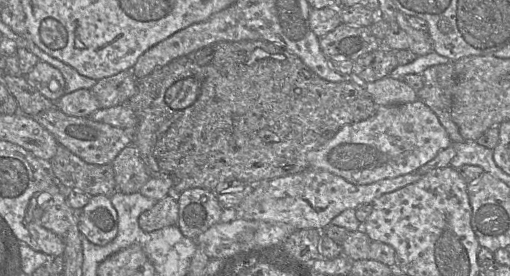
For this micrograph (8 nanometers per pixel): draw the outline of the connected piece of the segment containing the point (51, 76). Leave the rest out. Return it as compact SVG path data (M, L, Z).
M38 61L26 74L25 79L39 93L51 101L57 101L65 94L65 80L62 74L46 62Z

